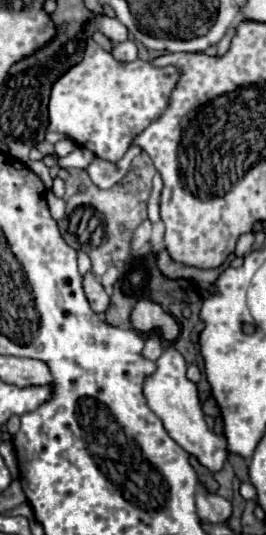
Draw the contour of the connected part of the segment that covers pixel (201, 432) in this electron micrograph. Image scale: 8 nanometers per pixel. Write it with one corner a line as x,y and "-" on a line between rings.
170,347
164,351
164,355
160,355
160,359
156,359
156,371
144,379
144,397
146,397
148,407
160,417
160,421
164,423
170,437
182,449
186,449
190,455
198,457
198,461
202,465
206,465
212,473
222,469
222,463
228,457
226,439
208,429
200,401
198,401
196,383
192,383
186,377
186,359
180,351

